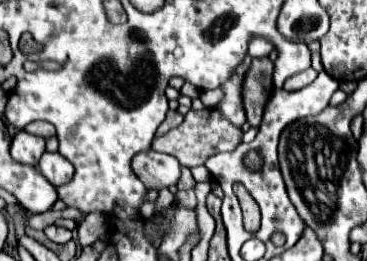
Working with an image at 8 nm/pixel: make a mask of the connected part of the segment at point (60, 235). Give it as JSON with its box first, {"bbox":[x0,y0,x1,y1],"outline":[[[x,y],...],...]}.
{"bbox":[44,225,72,243],"outline":[[[50,225],[48,229],[44,229],[44,233],[54,243],[68,243],[72,239],[72,231],[68,231],[64,227],[56,227],[56,225]]]}

